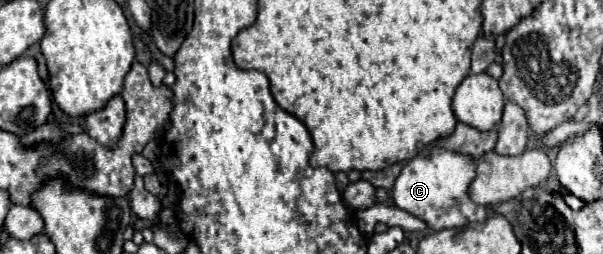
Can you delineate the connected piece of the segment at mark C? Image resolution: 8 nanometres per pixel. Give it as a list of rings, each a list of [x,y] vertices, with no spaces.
[[[432,147],[430,151],[420,153],[404,165],[392,189],[392,201],[398,209],[422,219],[432,231],[484,221],[488,217],[488,209],[484,205],[474,203],[468,195],[468,185],[476,177],[474,163],[476,161],[470,155],[460,155],[440,147]]]

